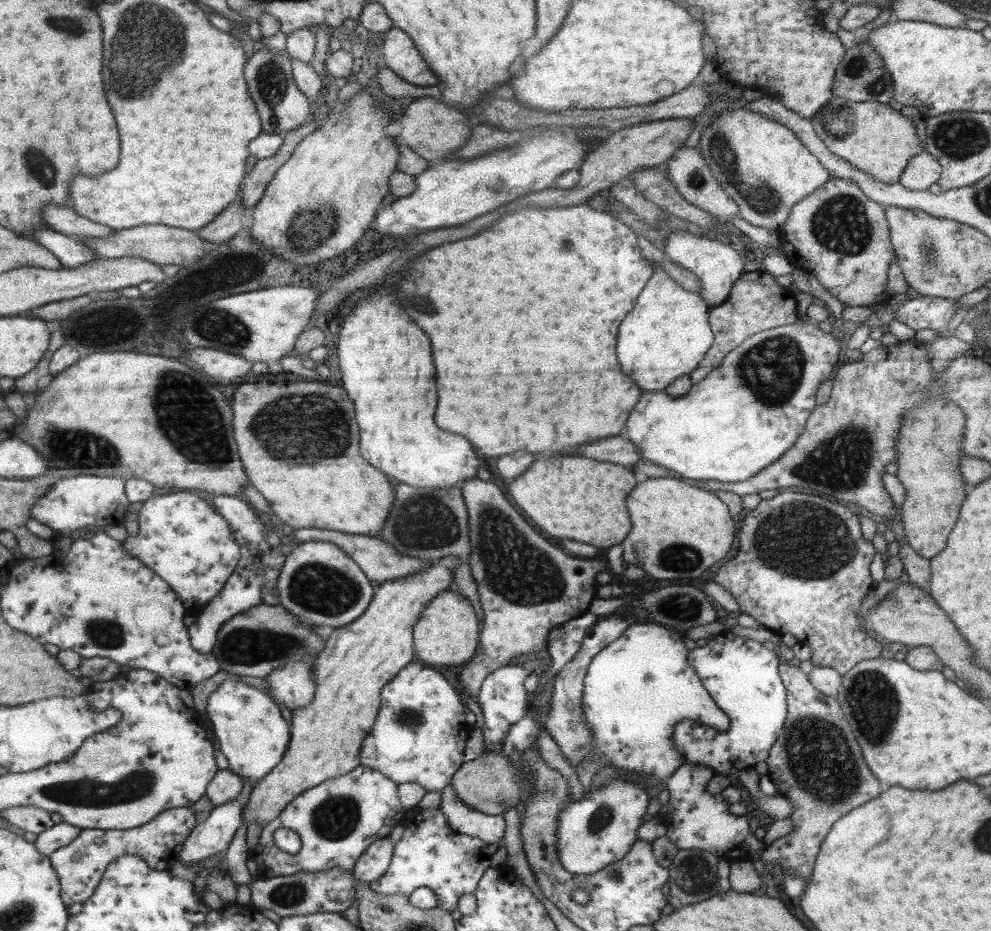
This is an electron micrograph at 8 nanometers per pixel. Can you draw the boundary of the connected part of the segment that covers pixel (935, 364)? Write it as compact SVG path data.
M938 336L925 346L931 352L931 367L935 374L941 374L945 368L957 357L961 352L973 349L971 342L960 340L956 337Z

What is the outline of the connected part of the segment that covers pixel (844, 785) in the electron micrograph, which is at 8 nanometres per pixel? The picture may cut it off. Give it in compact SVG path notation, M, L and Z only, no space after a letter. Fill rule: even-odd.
M782 660L779 664L779 675L787 692L787 717L782 732L776 744L770 748L770 754L765 762L768 765L767 776L774 782L778 794L794 805L794 811L789 816L793 822L793 830L767 845L761 860L764 865L778 864L783 872L794 871L794 875L802 877L808 883L812 877L820 845L824 836L830 832L832 824L840 816L848 814L852 808L858 808L860 804L866 804L868 800L876 798L882 792L882 786L868 770L860 746L850 730L839 701L814 688L809 675L805 674L799 666L792 666Z

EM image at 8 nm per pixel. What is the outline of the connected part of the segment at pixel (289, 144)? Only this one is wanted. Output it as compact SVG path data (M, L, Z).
M314 121L285 133L284 142L274 156L258 159L254 169L248 174L241 186L240 198L245 209L258 204L275 172L292 156L296 145L300 144L305 136L312 134L318 127L319 125Z

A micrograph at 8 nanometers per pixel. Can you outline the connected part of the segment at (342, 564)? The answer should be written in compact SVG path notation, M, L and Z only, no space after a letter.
M322 540L294 546L285 557L277 580L275 601L314 625L343 627L368 608L376 590L362 569L340 547Z

